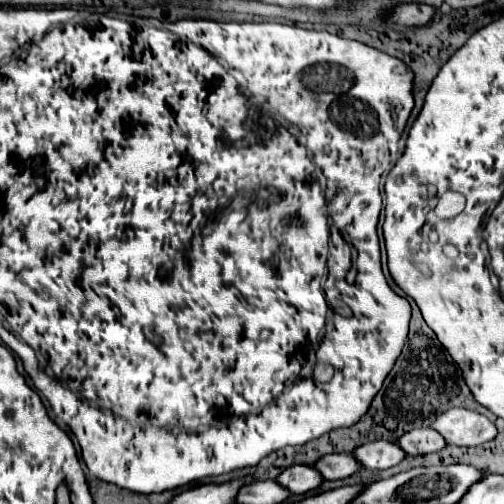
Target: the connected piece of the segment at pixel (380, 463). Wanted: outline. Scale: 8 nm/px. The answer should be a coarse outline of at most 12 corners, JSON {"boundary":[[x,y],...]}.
{"boundary":[[373,441],[353,451],[367,469],[389,469],[407,455],[395,441]]}

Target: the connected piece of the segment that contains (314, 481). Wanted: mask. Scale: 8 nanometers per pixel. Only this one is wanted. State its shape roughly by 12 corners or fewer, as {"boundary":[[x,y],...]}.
{"boundary":[[293,465],[277,483],[297,495],[317,489],[323,475],[309,465]]}

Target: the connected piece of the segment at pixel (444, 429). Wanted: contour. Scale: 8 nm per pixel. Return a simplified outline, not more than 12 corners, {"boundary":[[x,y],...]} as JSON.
{"boundary":[[449,409],[431,425],[449,445],[497,437],[485,415]]}

